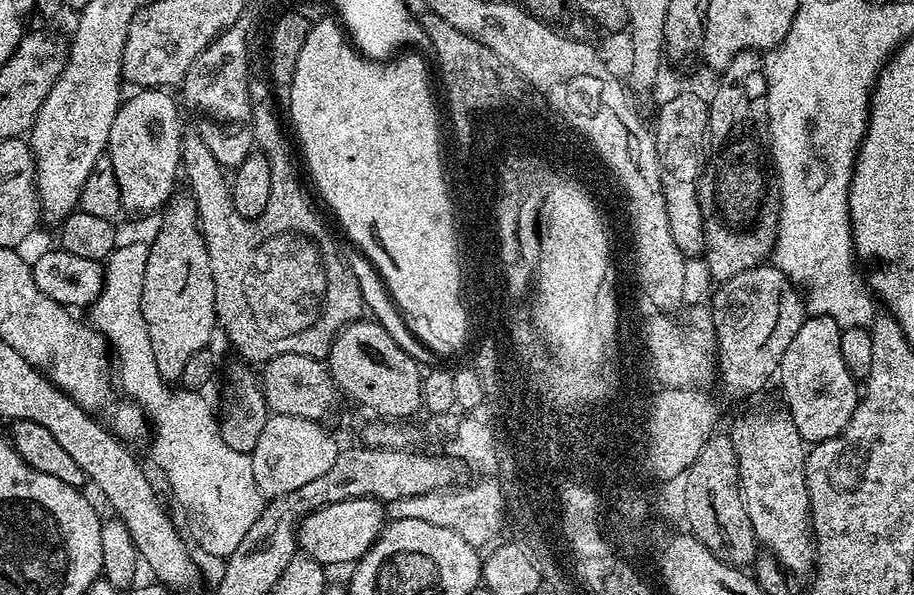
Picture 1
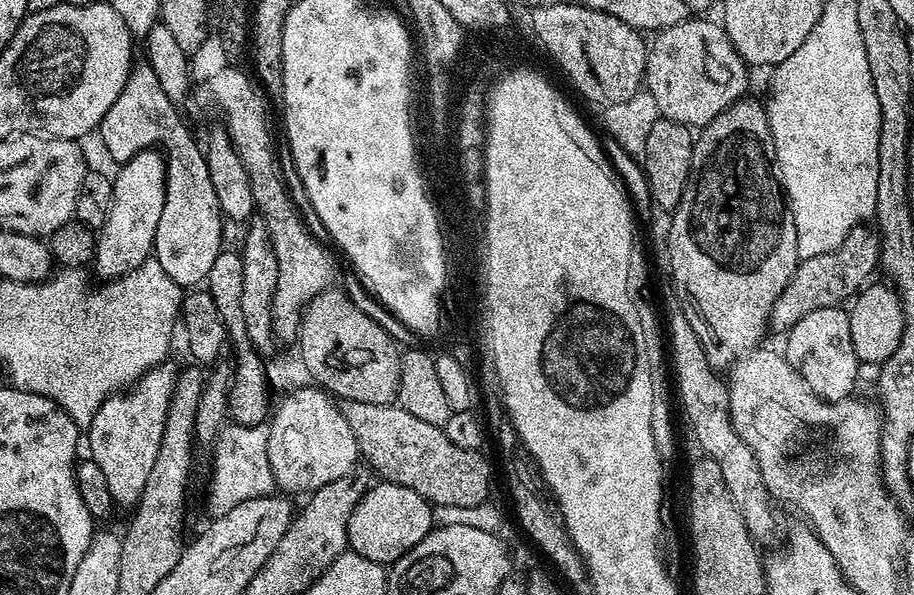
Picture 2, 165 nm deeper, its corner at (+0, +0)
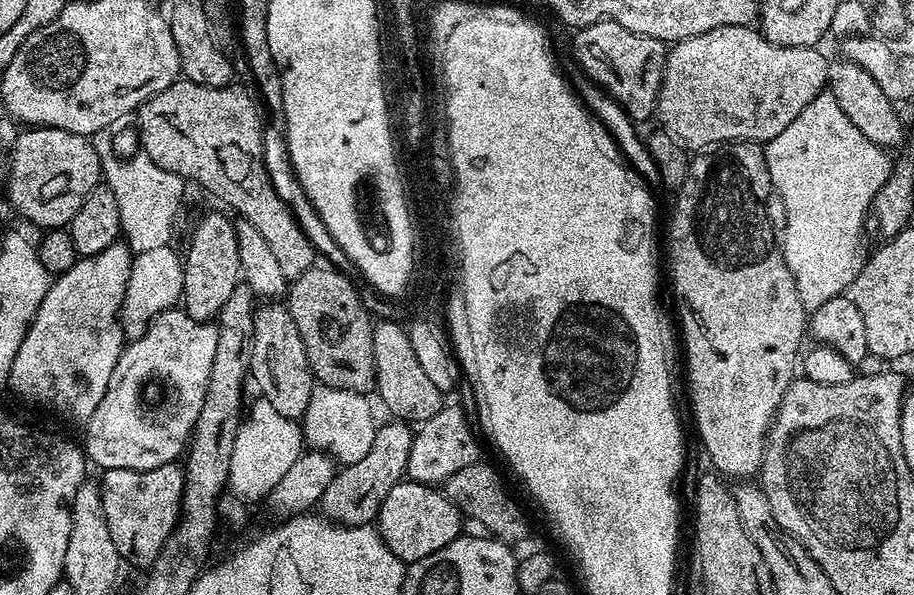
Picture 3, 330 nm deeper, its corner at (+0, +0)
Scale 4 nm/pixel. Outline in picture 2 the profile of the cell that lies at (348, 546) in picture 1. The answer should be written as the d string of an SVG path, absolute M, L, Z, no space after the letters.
M387 482L373 483L368 493L362 498L362 502L358 502L358 506L354 506L354 510L350 514L348 547L362 558L370 558L370 562L391 566L414 546L418 546L418 542L422 542L422 538L426 538L426 534L432 532L434 527L432 512L434 513L433 505L429 504L426 498L422 498L422 494L414 494L414 490L410 490L406 486Z

